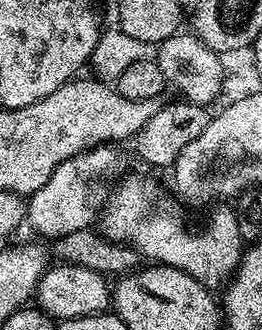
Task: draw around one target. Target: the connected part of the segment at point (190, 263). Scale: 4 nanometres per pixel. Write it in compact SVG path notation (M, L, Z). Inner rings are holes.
M141 173L124 177L116 182L118 185L114 187L109 202L106 205L104 202L100 210L100 232L110 241L132 245L142 258L150 262L170 265L191 275L191 279L195 279L206 289L220 290L236 273L241 262L243 242L236 212L232 208L227 209L226 204L218 204L212 210L214 213L209 225L202 229L188 229L184 219L165 202L155 178L144 177Z

